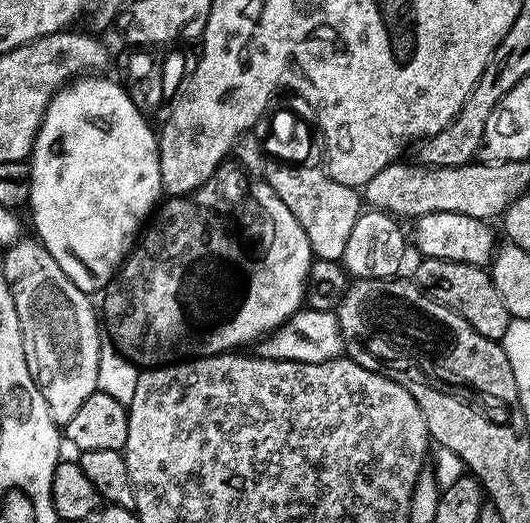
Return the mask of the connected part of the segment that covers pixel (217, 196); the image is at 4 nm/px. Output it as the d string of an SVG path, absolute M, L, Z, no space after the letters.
M223 161L203 187L198 187L190 195L167 198L157 208L152 222L141 232L140 238L135 242L134 250L126 256L125 263L119 267L118 274L110 280L110 284L101 296L103 299L102 307L100 303L100 311L104 316L105 330L108 335L108 330L110 330L109 338L126 358L142 365L157 364L159 361L165 360L162 359L165 355L174 355L170 357L220 355L245 348L242 347L245 343L257 344L267 335L277 331L297 311L303 310L306 282L310 273L310 265L315 258L315 253L310 248L310 242L304 229L300 229L300 221L296 221L296 217L292 217L292 209L288 209L288 205L284 205L284 201L280 201L280 197L270 187L270 184L265 181L255 181L238 166L237 162Z

